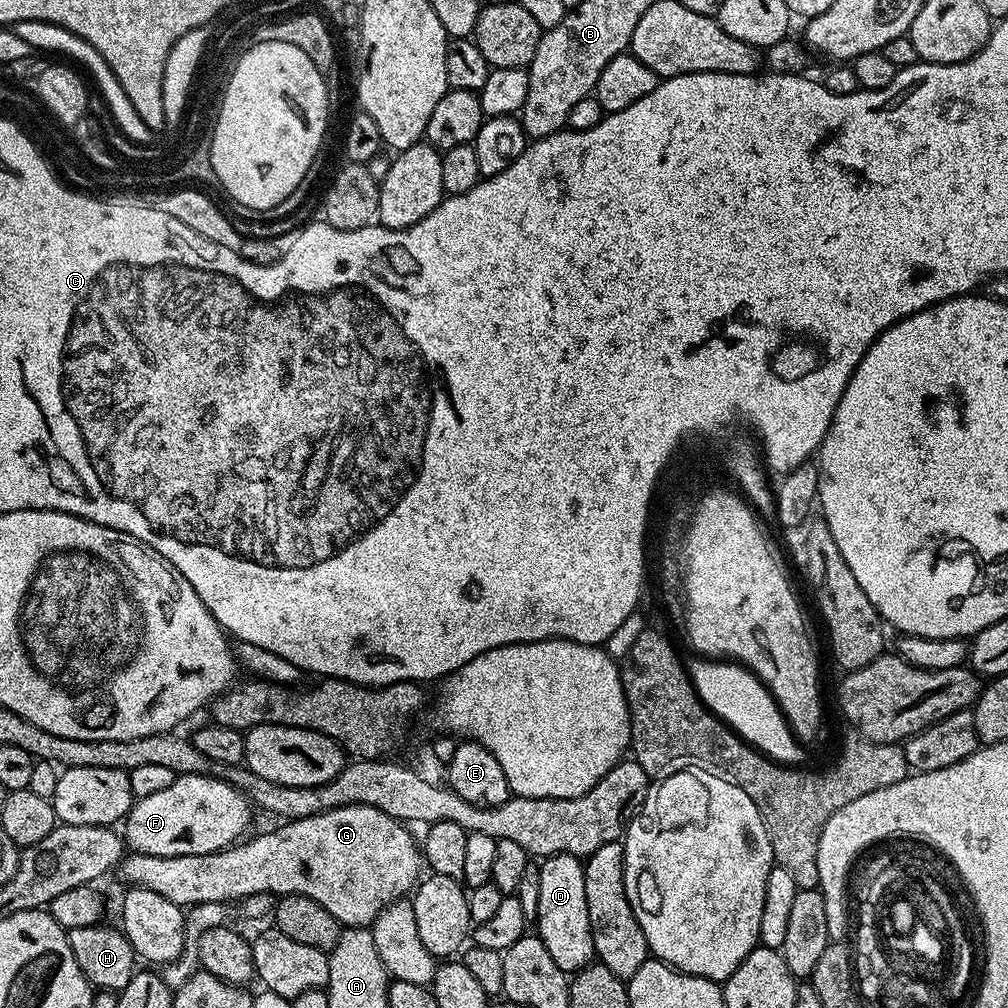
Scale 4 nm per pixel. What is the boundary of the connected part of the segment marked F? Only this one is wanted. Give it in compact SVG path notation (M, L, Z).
M190 774L189 776L177 775L174 782L170 782L170 786L166 786L166 790L162 790L162 794L150 794L146 798L136 800L133 803L132 809L129 810L126 819L122 824L122 835L126 841L127 847L133 852L141 852L142 854L154 854L155 856L181 856L182 854L210 854L211 852L221 852L224 848L231 848L245 835L244 831L248 828L248 823L252 820L252 812L254 813L253 805L250 803L247 796L243 792L239 792L233 784L221 778L219 775L205 774Z

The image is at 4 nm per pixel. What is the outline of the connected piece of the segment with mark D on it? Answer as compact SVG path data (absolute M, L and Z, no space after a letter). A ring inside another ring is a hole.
M560 852L540 864L534 928L546 950L550 950L550 958L554 958L554 963L564 972L575 974L593 963L596 951L590 930L590 910L586 910L586 882L581 857Z

